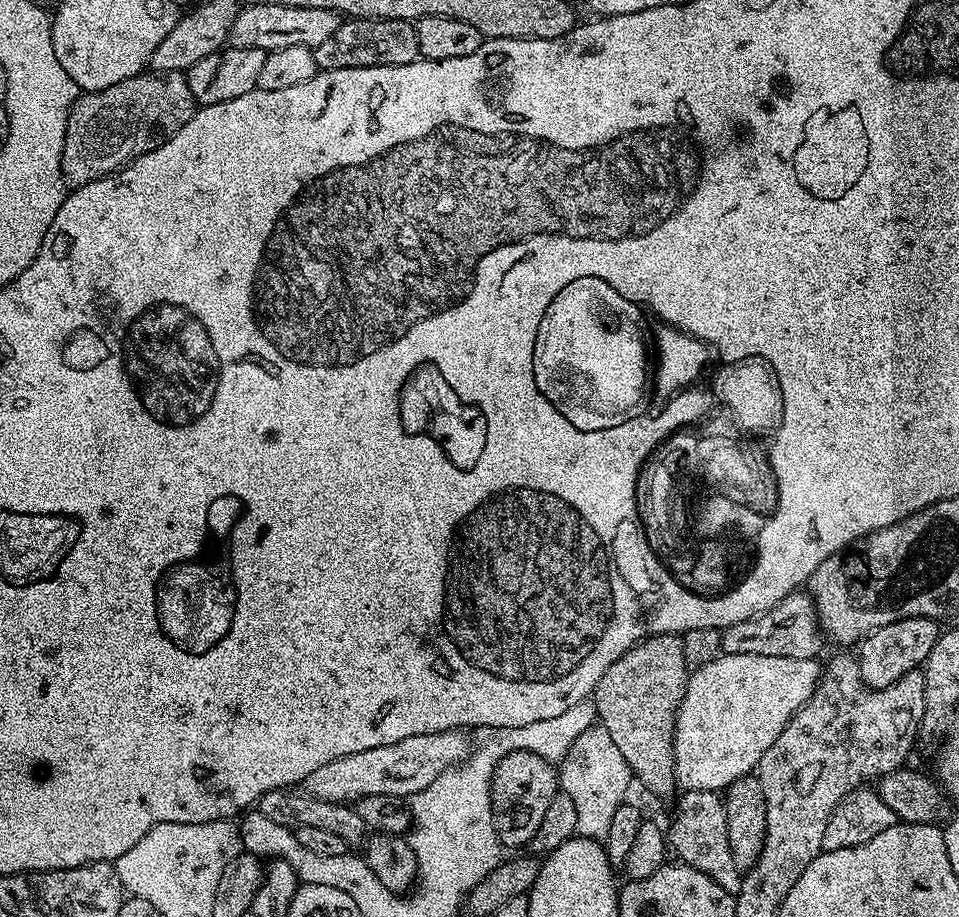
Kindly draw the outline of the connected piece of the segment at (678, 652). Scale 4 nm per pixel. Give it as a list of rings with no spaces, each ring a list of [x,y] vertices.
[[[679,635],[645,636],[598,678],[598,686],[590,697],[591,703],[596,703],[599,727],[610,734],[633,777],[652,796],[675,797],[678,792],[674,766],[676,715],[689,675]]]

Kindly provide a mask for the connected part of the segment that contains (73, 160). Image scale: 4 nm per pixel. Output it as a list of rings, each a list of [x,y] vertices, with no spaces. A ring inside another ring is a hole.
[[[145,71],[134,78],[126,78],[126,82],[118,82],[115,86],[106,86],[106,90],[86,92],[77,95],[74,106],[66,122],[66,142],[62,146],[62,174],[65,185],[69,189],[81,188],[104,176],[119,172],[126,164],[137,160],[150,150],[158,150],[190,118],[196,113],[198,105],[194,94],[190,94],[188,77],[183,72]]]

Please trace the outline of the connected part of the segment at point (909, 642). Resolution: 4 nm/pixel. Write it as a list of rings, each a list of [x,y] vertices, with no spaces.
[[[925,616],[902,618],[898,622],[890,622],[859,641],[858,659],[862,682],[868,688],[885,688],[907,672],[915,672],[923,665],[925,658],[934,650],[934,642],[938,642],[941,625]]]

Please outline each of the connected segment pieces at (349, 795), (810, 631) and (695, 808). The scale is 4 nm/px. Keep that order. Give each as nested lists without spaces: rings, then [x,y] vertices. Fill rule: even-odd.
[[[460,730],[418,734],[414,738],[402,738],[402,742],[394,742],[390,746],[346,754],[342,758],[334,758],[334,762],[326,762],[326,766],[318,766],[314,774],[302,781],[302,788],[309,796],[339,804],[355,802],[367,796],[410,798],[418,790],[426,790],[426,786],[430,786],[438,774],[461,759],[460,751],[468,744],[464,736],[467,735]]]
[[[797,590],[787,595],[770,610],[756,615],[752,619],[732,623],[721,631],[723,655],[755,654],[767,657],[790,657],[815,659],[820,653],[823,635],[816,618],[816,608],[808,593]]]
[[[698,790],[685,791],[683,795],[675,801],[676,821],[666,828],[671,851],[675,855],[677,852],[680,855],[677,857],[683,863],[718,882],[722,890],[734,894],[740,889],[742,869],[734,866],[734,854],[730,854],[730,838],[726,834],[726,810],[721,793]]]

